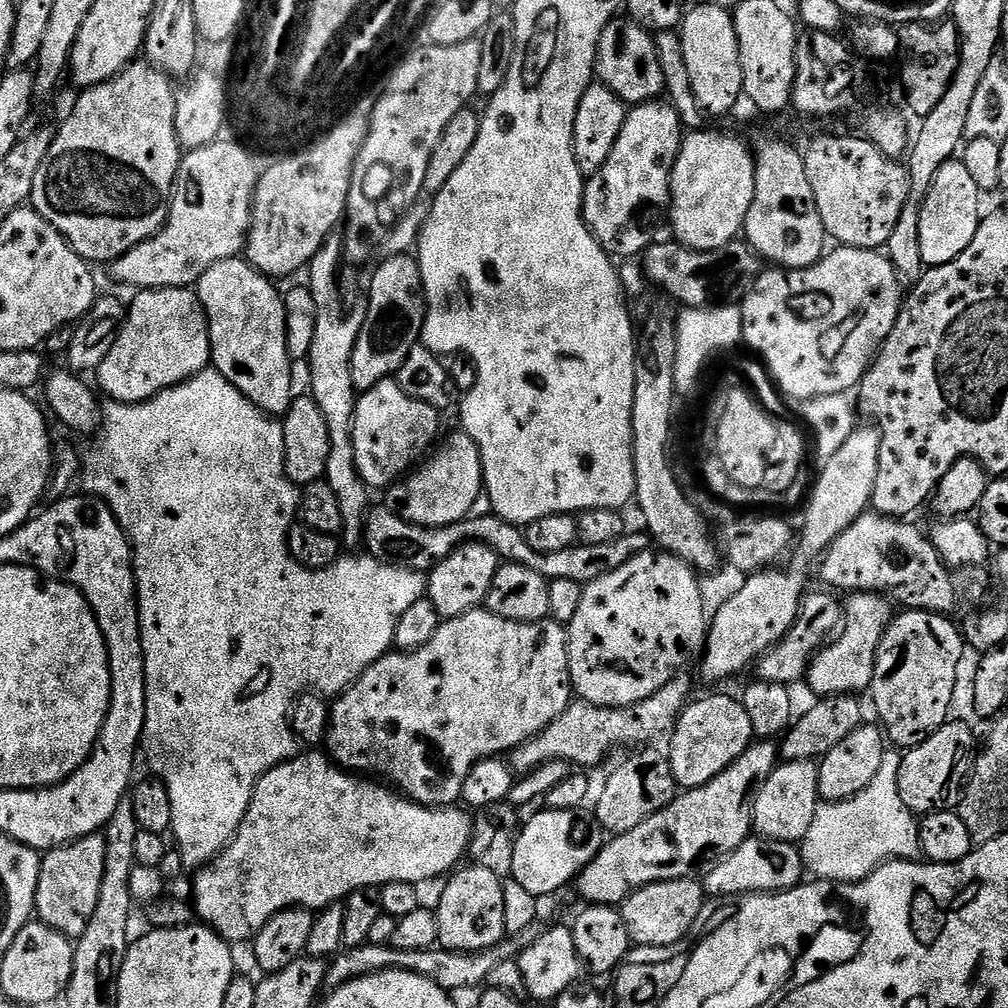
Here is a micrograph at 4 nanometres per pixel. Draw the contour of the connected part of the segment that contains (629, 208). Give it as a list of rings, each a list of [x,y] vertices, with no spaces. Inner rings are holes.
[[[663,99],[649,100],[646,104],[637,104],[628,108],[628,117],[624,119],[622,134],[610,150],[610,158],[597,172],[587,177],[584,185],[584,225],[592,231],[592,237],[613,258],[619,256],[639,257],[648,247],[657,243],[656,231],[660,223],[665,223],[670,208],[672,193],[672,167],[680,153],[682,139],[682,121],[671,103]]]

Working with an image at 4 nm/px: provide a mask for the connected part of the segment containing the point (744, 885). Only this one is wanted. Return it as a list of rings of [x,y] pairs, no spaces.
[[[749,838],[717,864],[713,864],[703,877],[705,893],[709,897],[738,896],[741,894],[767,894],[787,892],[805,879],[806,869],[796,844],[783,844],[777,840]]]

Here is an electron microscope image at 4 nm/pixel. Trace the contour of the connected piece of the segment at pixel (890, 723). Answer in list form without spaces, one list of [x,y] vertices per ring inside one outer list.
[[[904,610],[893,619],[884,632],[880,649],[876,655],[874,678],[870,695],[876,707],[875,719],[882,725],[882,731],[897,749],[917,748],[926,738],[934,735],[944,724],[949,723],[948,711],[952,708],[952,699],[956,696],[956,679],[960,676],[960,663],[966,653],[966,641],[961,629],[948,621],[949,617],[923,610]]]

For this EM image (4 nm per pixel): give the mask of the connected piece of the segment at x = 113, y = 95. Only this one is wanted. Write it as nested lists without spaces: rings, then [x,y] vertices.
[[[133,62],[117,76],[113,76],[111,80],[106,81],[105,84],[95,84],[93,88],[81,91],[79,93],[80,97],[76,100],[76,105],[72,108],[72,113],[68,116],[68,121],[61,128],[58,128],[46,158],[42,158],[42,166],[38,166],[38,174],[34,174],[31,207],[35,208],[38,215],[46,218],[46,222],[50,222],[64,235],[68,245],[83,260],[89,262],[117,260],[119,256],[141,244],[143,240],[152,237],[166,222],[168,211],[172,205],[172,193],[176,191],[176,175],[180,172],[180,161],[182,159],[182,149],[176,133],[176,97],[178,92],[177,89],[172,89],[171,83],[173,84],[173,81],[159,68],[147,62]]]

